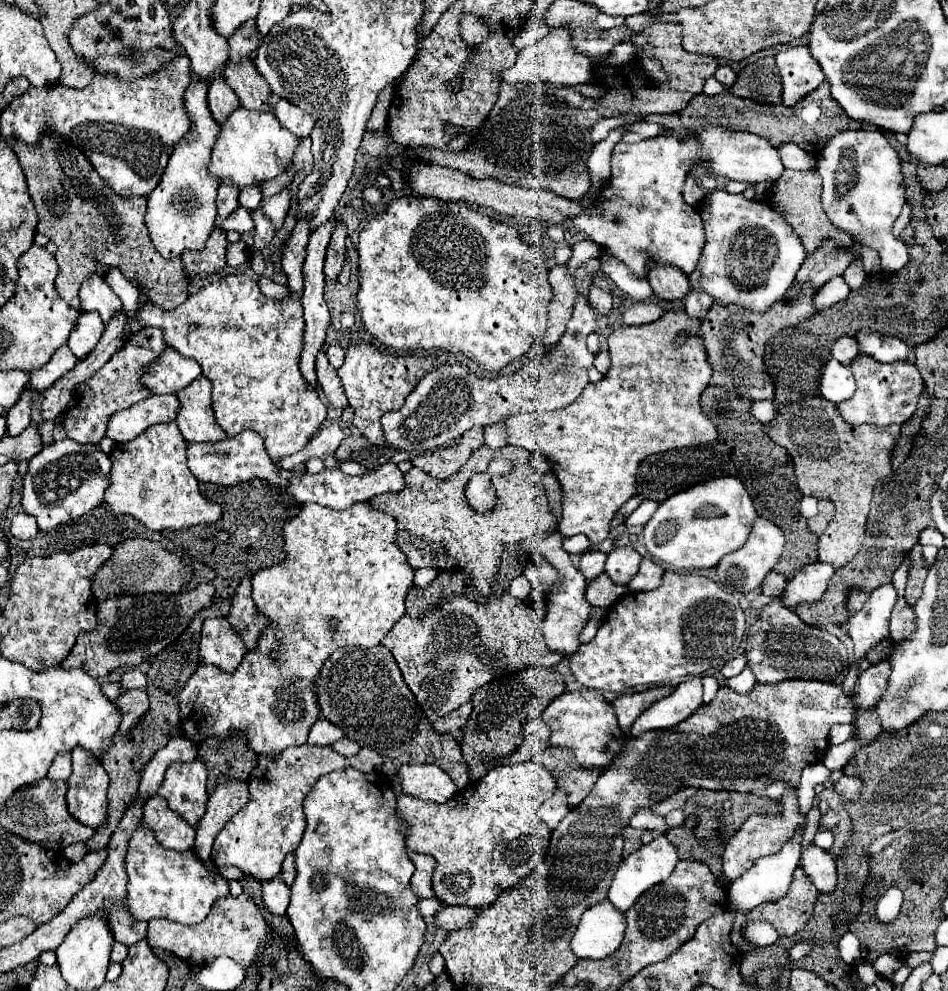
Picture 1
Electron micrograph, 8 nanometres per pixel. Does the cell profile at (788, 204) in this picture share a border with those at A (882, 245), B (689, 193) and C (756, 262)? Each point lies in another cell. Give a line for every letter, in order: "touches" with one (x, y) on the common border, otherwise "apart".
A: touches (826, 213)
B: apart
C: touches (789, 225)

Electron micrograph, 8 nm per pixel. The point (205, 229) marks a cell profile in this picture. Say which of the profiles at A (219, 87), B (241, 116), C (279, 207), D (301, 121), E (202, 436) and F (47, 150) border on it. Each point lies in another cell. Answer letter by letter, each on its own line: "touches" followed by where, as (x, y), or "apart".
A: touches (208, 107)
B: touches (211, 154)
C: apart
D: apart
E: apart
F: touches (149, 236)

